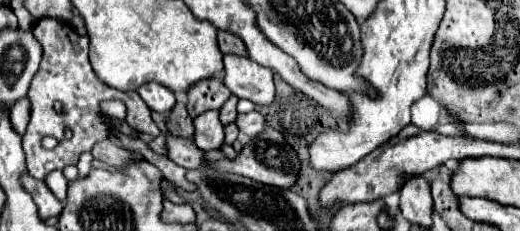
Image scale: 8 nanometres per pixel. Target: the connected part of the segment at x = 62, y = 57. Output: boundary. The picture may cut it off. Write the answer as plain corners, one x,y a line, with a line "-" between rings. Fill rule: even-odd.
39,19
33,27
35,39
43,47
43,59
39,71
31,81
27,96
31,99
31,121
23,135
23,150
26,166
35,179
45,179
51,171
63,169
65,165
76,165
83,151
91,151
97,141
103,141
109,135
109,127
105,123
105,115
99,109
99,103
105,99
121,99
127,105
127,123
143,133
159,135
159,129
151,117
151,109
143,103
137,91
119,91
107,87
89,65
89,39
75,33
75,29
57,19
-
61,77
61,79
59,79
-
47,79
47,83
45,83
-
53,103
63,103
63,113
55,113
-
65,127
71,129
70,139
65,137
-
51,135
59,141
59,145
51,151
41,147
41,139

